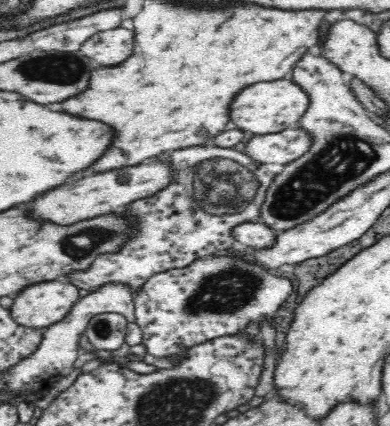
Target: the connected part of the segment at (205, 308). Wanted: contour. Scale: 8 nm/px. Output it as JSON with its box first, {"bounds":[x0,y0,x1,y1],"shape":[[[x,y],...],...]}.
{"bounds":[133,250,291,358],"shape":[[[229,250],[195,260],[187,268],[151,276],[135,294],[133,316],[143,330],[141,344],[147,348],[147,354],[165,358],[171,354],[187,354],[195,346],[225,336],[241,336],[251,322],[259,324],[259,328],[275,328],[277,312],[289,300],[291,292],[291,280],[271,274],[271,268],[259,264],[249,254]]]}

